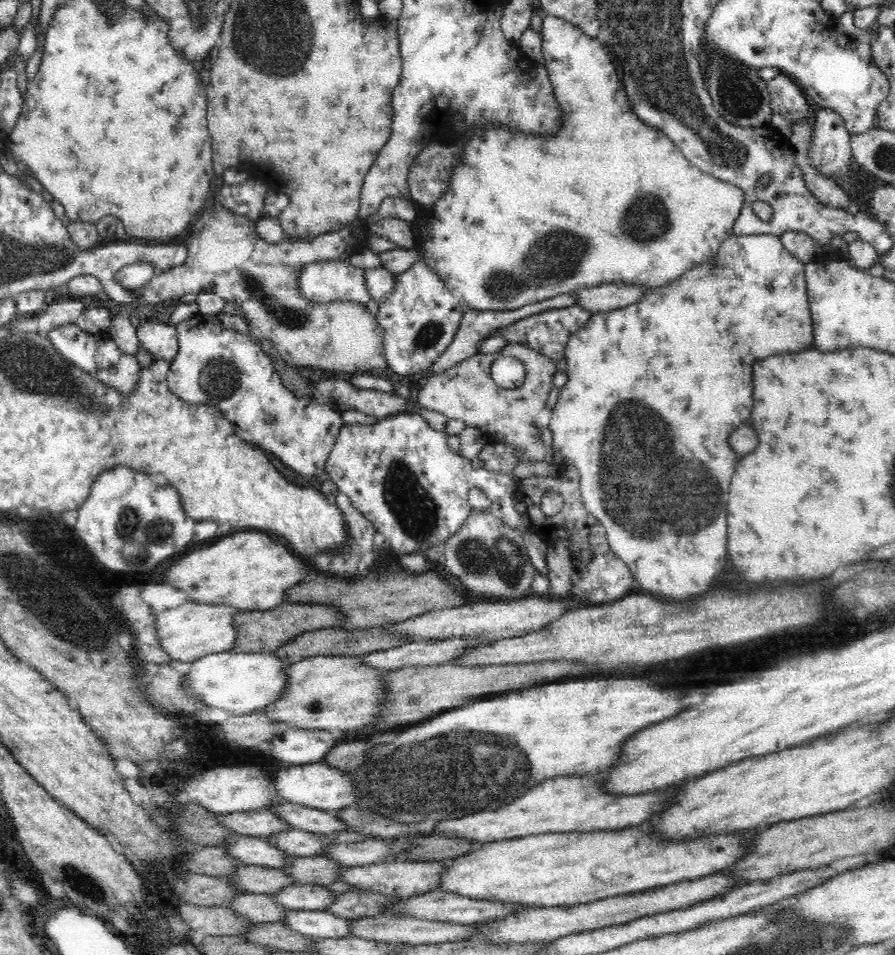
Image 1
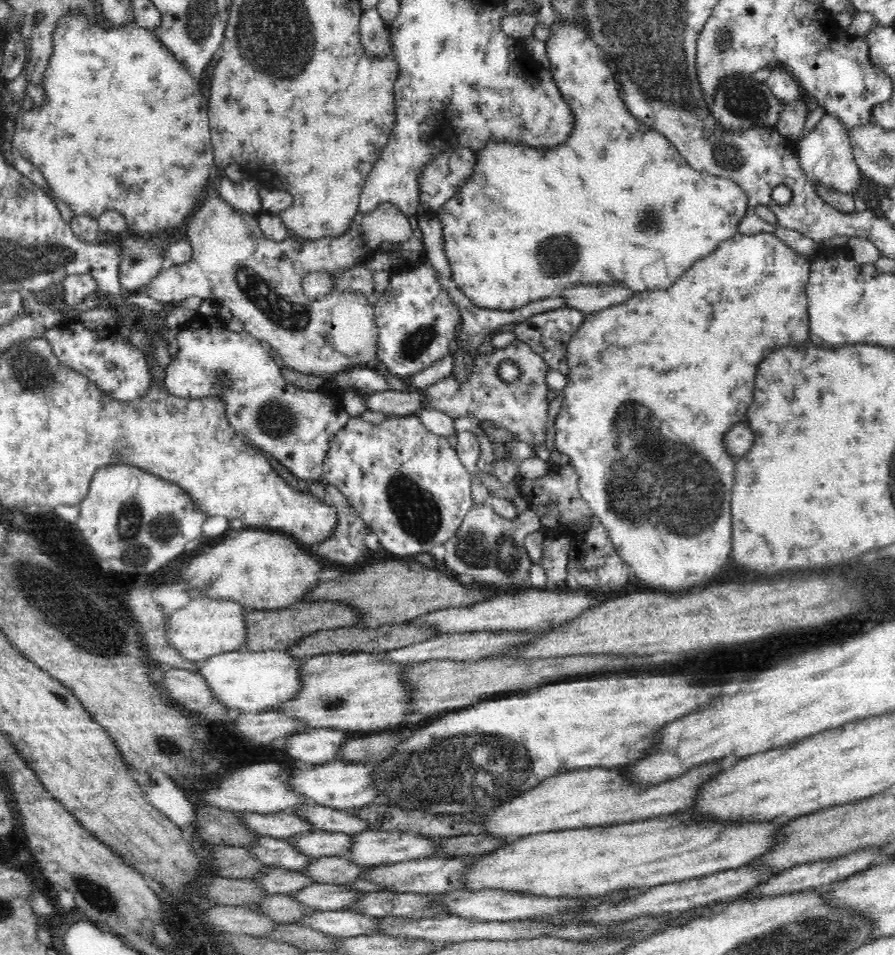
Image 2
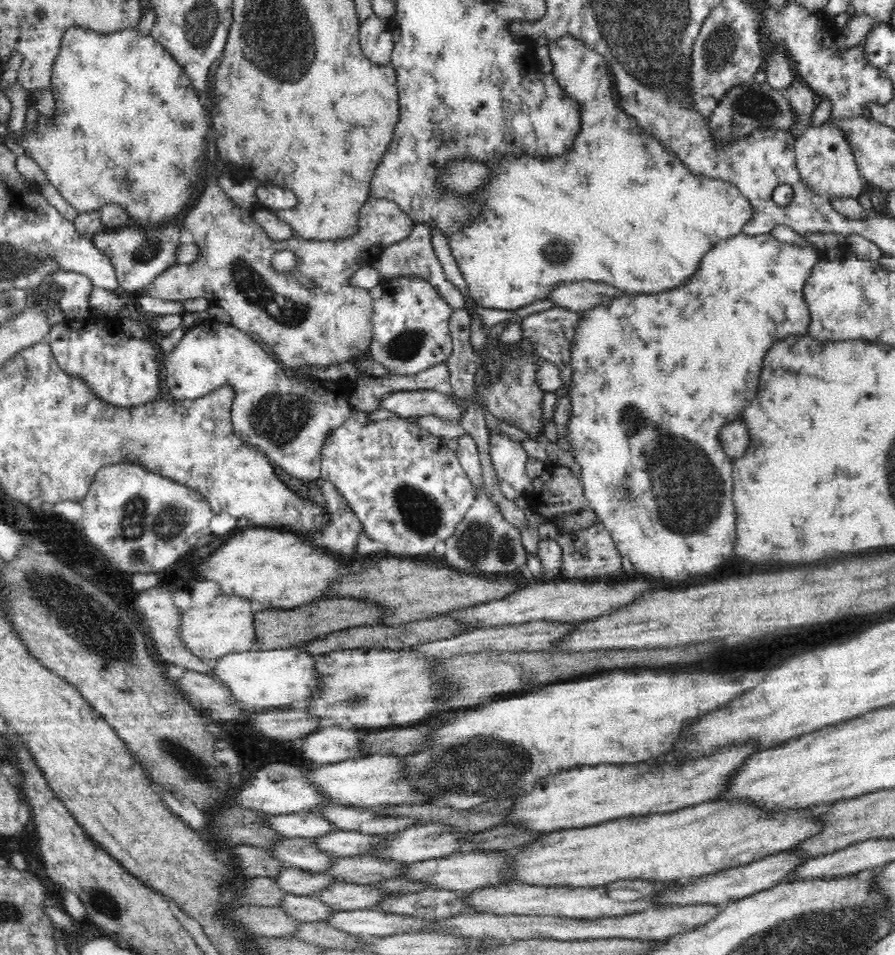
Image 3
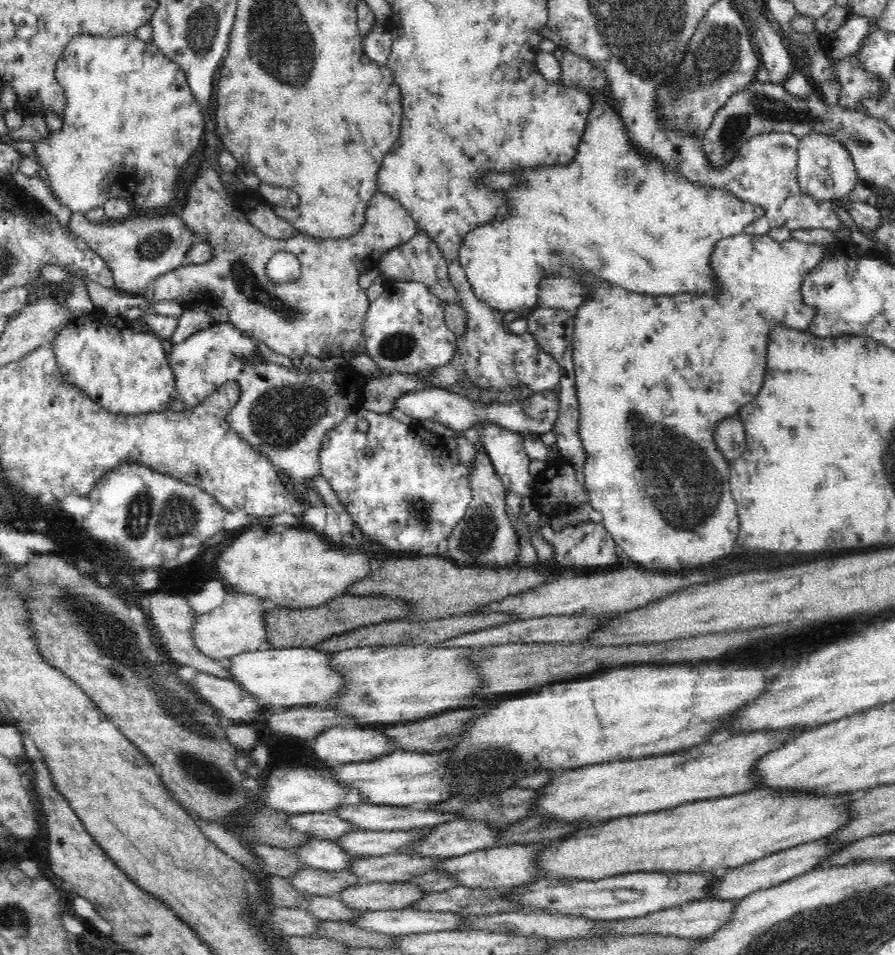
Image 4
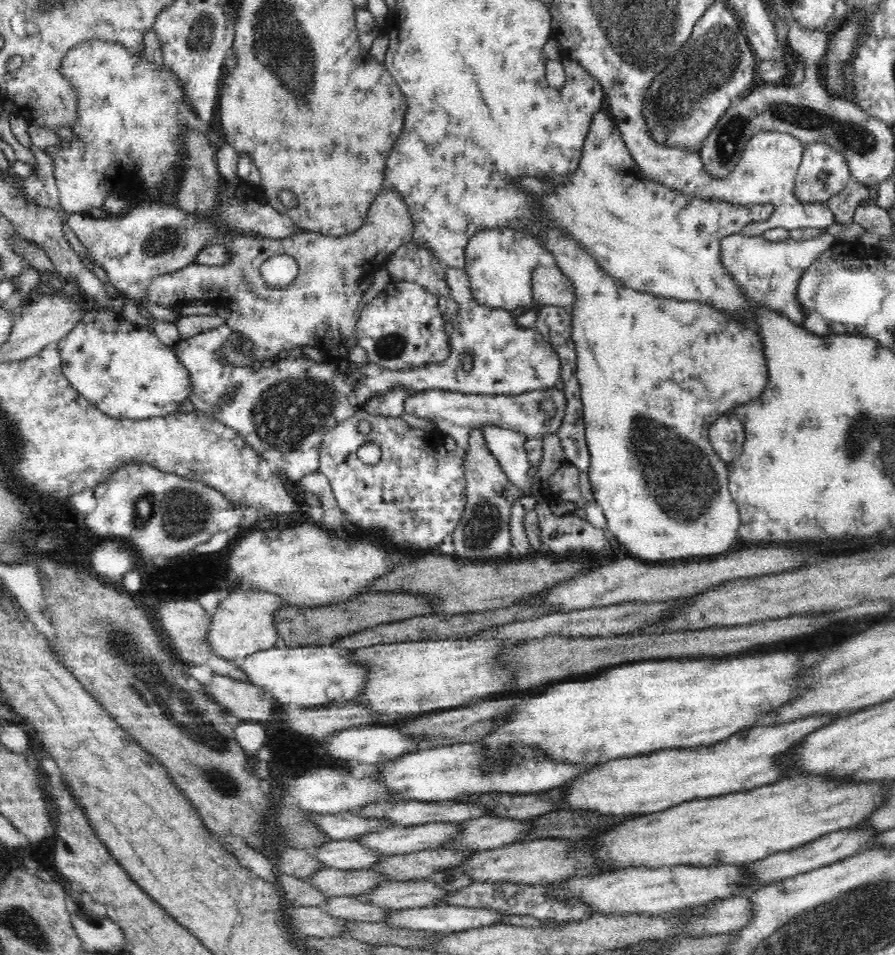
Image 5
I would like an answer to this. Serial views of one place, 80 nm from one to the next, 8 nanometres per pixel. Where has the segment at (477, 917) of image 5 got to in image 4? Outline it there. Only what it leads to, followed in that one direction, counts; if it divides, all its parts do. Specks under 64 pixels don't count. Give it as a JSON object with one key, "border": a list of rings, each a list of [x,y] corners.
{"border":[[[406,908],[404,910],[380,910],[380,911],[366,911],[362,912],[356,920],[351,920],[349,924],[355,924],[364,930],[375,930],[380,934],[396,934],[407,935],[412,933],[423,932],[440,932],[440,931],[456,931],[459,930],[461,924],[468,917],[456,915],[448,912],[428,912],[418,911]]]}

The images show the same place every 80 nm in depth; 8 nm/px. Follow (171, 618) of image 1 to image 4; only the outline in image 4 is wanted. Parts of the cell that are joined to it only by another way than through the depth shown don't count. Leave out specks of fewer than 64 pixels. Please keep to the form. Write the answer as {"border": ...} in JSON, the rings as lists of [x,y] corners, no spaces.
{"border":[[[236,591],[227,594],[220,606],[206,614],[199,614],[192,629],[192,641],[196,643],[196,648],[210,658],[225,662],[233,656],[262,648],[268,642],[267,630],[264,628],[264,613],[268,610],[262,607],[264,599]]]}

